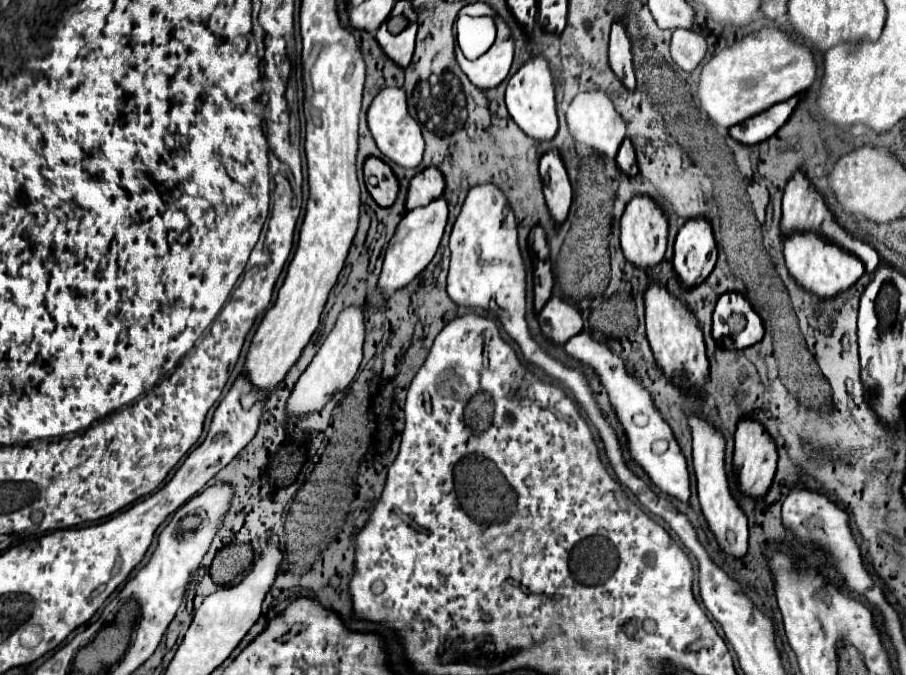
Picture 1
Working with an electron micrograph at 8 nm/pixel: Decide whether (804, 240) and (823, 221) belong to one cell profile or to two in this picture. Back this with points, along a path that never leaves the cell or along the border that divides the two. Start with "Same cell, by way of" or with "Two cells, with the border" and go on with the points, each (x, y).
Two cells, with the border (783, 239), (795, 231), (819, 232), (821, 235), (824, 235), (824, 238), (837, 243), (845, 251), (861, 259), (865, 264), (866, 272)

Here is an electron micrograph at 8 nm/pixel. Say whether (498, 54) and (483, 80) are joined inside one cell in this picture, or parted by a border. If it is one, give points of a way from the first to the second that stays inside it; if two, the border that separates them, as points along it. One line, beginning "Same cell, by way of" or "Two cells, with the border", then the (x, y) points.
Same cell, by way of (492, 65)

